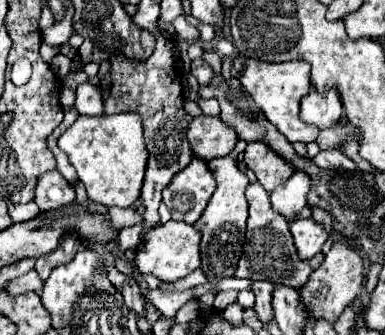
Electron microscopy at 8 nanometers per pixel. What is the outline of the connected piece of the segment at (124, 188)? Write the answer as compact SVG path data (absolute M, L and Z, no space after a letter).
M135 112L127 114L115 114L115 116L79 116L61 136L59 136L59 148L69 156L69 162L77 170L79 180L85 184L87 196L103 206L121 206L129 208L135 204L135 200L141 194L141 180L145 178L145 164L147 164L147 148L143 140L143 128L141 128L141 116Z

